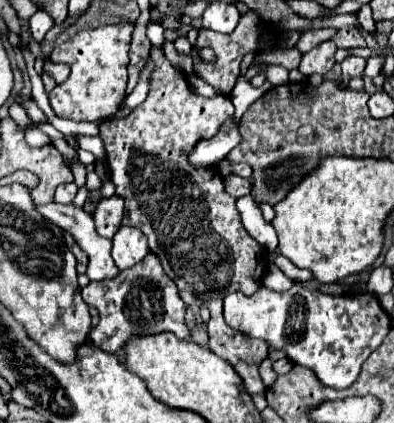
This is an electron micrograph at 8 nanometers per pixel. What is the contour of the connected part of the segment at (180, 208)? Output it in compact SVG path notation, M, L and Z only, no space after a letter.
M151 46L151 60L153 70L149 76L149 94L147 100L131 110L123 118L109 118L101 122L101 140L107 154L107 166L109 166L109 178L117 186L117 196L125 198L125 218L123 224L137 226L147 238L149 248L153 254L159 256L163 270L173 278L173 282L179 288L179 296L189 306L205 306L211 312L209 318L209 350L215 352L219 358L227 360L233 370L241 376L243 386L249 396L265 394L267 388L263 380L259 378L259 364L267 358L267 344L265 342L247 342L243 334L237 334L231 330L221 314L223 298L233 292L241 290L245 294L253 294L257 286L261 286L263 278L263 254L265 254L265 268L267 268L267 252L259 246L257 240L249 236L249 232L241 224L241 216L235 208L235 198L231 198L223 190L223 180L215 180L217 172L213 168L209 170L195 170L185 162L185 150L189 146L195 146L195 142L203 138L213 138L225 118L233 116L233 104L225 96L213 96L205 98L199 96L189 88L187 78L171 66L171 62L165 58L163 50L159 46Z

